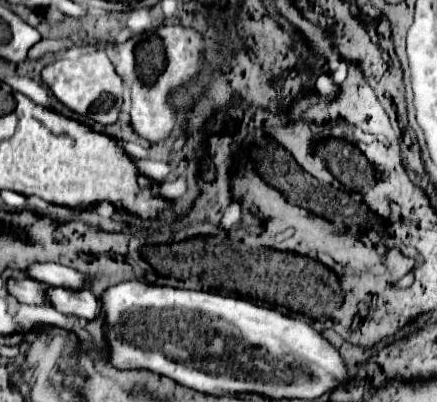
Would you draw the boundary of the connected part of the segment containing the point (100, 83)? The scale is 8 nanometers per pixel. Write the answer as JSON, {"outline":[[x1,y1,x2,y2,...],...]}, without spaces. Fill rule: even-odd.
{"outline":[[93,52,93,54,81,54,79,58,61,58,53,64,47,64,41,72,43,84,53,92,53,96,63,102,69,110,77,110,77,114,83,114,91,120,93,114,107,112,113,108,113,104,119,100,117,96,123,94,123,82,117,76,113,64,109,62,105,52],[83,96,83,98,75,98]]}

